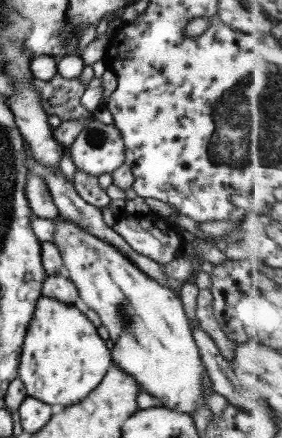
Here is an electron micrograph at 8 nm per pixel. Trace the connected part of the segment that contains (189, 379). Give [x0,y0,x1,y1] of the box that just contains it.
[52,216,205,418]

